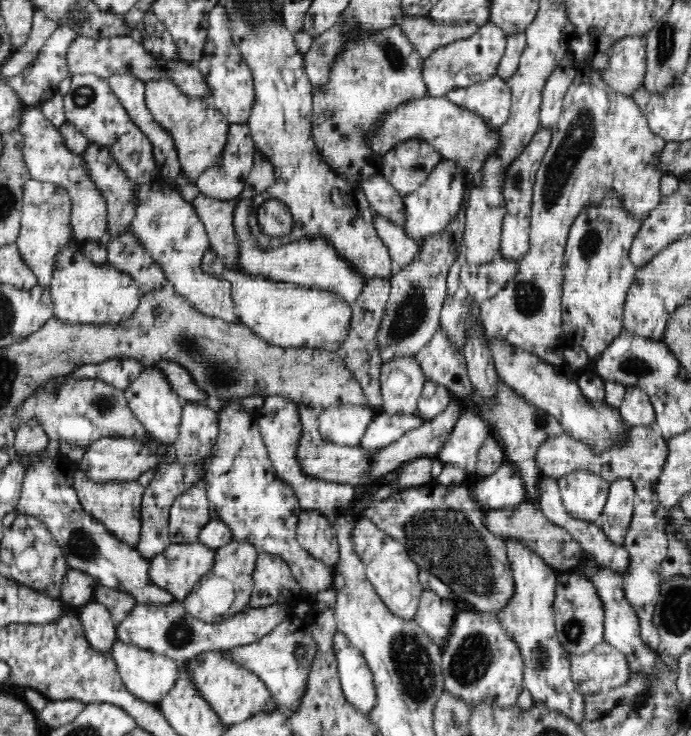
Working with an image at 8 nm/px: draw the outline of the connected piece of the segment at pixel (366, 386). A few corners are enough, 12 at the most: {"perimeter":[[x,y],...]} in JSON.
{"perimeter":[[389,278],[365,279],[350,306],[350,332],[336,352],[379,409],[375,333],[386,314]]}

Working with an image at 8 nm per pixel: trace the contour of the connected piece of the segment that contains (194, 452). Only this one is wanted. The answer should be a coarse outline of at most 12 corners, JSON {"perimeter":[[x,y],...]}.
{"perimeter":[[183,405],[175,462],[210,457],[219,434],[216,411]]}

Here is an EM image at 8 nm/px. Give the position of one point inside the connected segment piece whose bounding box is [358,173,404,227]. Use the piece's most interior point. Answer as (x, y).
(384, 200)

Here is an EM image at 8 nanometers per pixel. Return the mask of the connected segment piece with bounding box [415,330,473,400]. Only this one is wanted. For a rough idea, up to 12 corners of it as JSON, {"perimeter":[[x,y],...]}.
{"perimeter":[[442,330],[415,355],[426,382],[472,392],[465,356]]}

